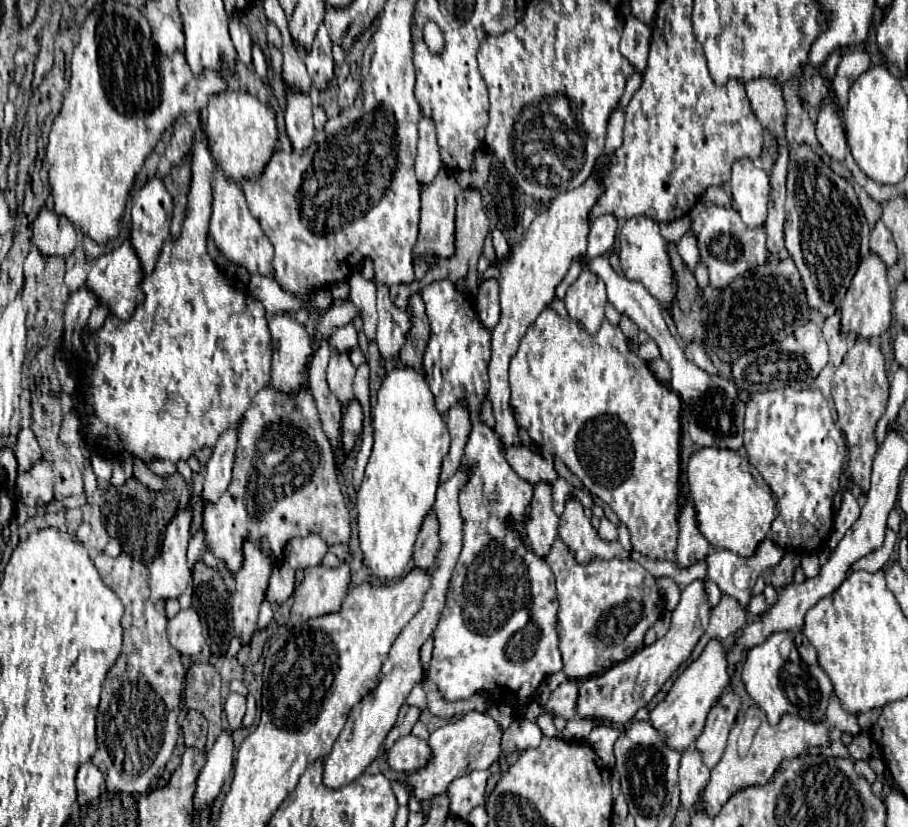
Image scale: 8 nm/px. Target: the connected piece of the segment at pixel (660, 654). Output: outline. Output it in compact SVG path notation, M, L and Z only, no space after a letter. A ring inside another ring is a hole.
M703 579L693 581L681 593L681 601L671 617L671 627L663 639L657 639L653 645L635 651L635 655L627 657L625 661L617 663L615 667L607 669L601 675L585 679L579 687L579 701L577 701L577 715L579 717L597 717L609 719L617 723L631 723L635 713L645 707L665 685L665 681L685 663L695 649L699 637L705 633L709 625L709 605L707 593L703 589Z

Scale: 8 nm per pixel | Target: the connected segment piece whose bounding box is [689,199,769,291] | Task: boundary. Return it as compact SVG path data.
M699 199L697 205L689 211L691 219L691 233L697 239L699 259L709 269L709 283L713 289L725 289L735 277L743 275L747 269L765 263L769 253L765 247L765 231L763 229L749 229L735 209L725 209L719 205L707 205L705 199Z

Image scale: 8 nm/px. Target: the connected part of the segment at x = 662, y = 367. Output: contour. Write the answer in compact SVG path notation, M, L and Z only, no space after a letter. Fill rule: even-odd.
M661 357L653 359L653 361L649 363L649 367L651 367L653 375L655 375L659 381L663 381L663 385L669 385L669 381L671 381L671 367L667 367L667 363L663 363Z

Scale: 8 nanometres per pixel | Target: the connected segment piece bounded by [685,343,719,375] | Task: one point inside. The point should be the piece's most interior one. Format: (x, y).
(695, 353)

